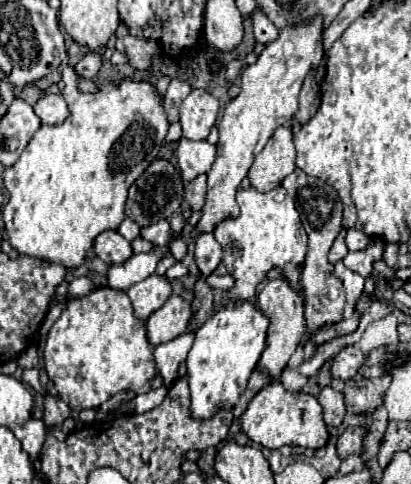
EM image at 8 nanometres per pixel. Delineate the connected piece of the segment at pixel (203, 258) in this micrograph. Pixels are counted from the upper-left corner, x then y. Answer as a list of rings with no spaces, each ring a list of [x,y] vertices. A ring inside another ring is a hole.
[[[202,234],[196,240],[194,258],[196,258],[196,266],[200,268],[202,276],[208,276],[216,270],[216,266],[220,264],[220,258],[222,258],[222,248],[212,234]]]

